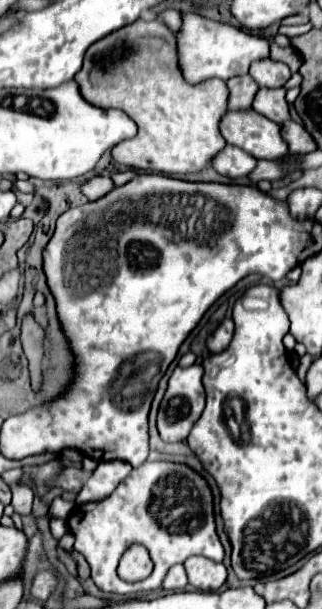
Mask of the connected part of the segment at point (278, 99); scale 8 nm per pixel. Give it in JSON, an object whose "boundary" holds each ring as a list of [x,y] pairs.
{"boundary":[[[259,89],[255,101],[253,101],[253,109],[265,117],[269,117],[271,121],[283,125],[285,121],[291,121],[291,113],[289,113],[289,105],[285,101],[285,89]]]}

